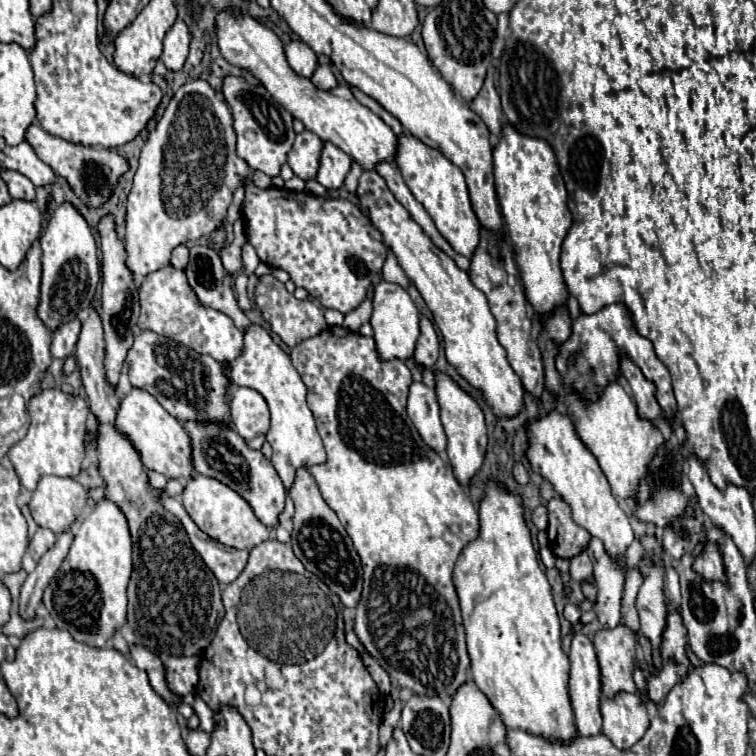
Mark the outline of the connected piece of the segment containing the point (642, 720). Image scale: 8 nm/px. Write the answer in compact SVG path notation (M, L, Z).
M617 692L613 698L601 696L599 710L603 716L603 734L621 750L631 748L649 728L647 708L637 694Z

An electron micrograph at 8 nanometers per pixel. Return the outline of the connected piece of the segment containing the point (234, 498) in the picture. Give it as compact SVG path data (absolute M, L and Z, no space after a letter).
M193 474L181 492L181 502L187 514L191 516L191 520L207 536L211 536L213 540L225 546L251 550L253 546L271 538L271 530L255 516L255 512L251 512L251 506L247 504L247 500L243 500L243 496L239 496L237 492L231 492L231 488L227 488L223 482L215 478Z

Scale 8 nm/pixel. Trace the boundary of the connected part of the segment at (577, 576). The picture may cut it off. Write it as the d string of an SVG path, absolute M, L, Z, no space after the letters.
M586 551L570 560L570 576L574 581L580 584L581 582L589 582L592 575L593 566Z

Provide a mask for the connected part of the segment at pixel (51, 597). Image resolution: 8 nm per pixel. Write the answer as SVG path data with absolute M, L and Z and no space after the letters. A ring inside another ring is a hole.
M111 500L97 502L77 528L67 558L47 586L43 604L57 628L67 630L77 642L103 648L113 632L125 624L127 582L131 576L131 534L125 514Z

